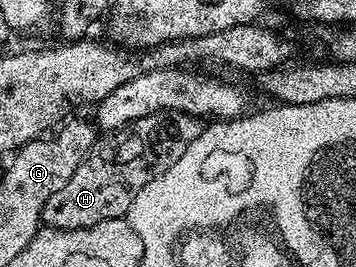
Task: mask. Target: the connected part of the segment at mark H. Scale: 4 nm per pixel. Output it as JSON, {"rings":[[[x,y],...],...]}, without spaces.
{"rings":[[[159,111],[97,138],[92,151],[74,170],[70,181],[46,201],[42,209],[43,226],[57,231],[73,231],[96,225],[103,219],[125,218],[137,193],[150,185],[154,177],[166,173],[166,169],[190,149],[190,144],[198,141],[204,128],[201,116]]]}

